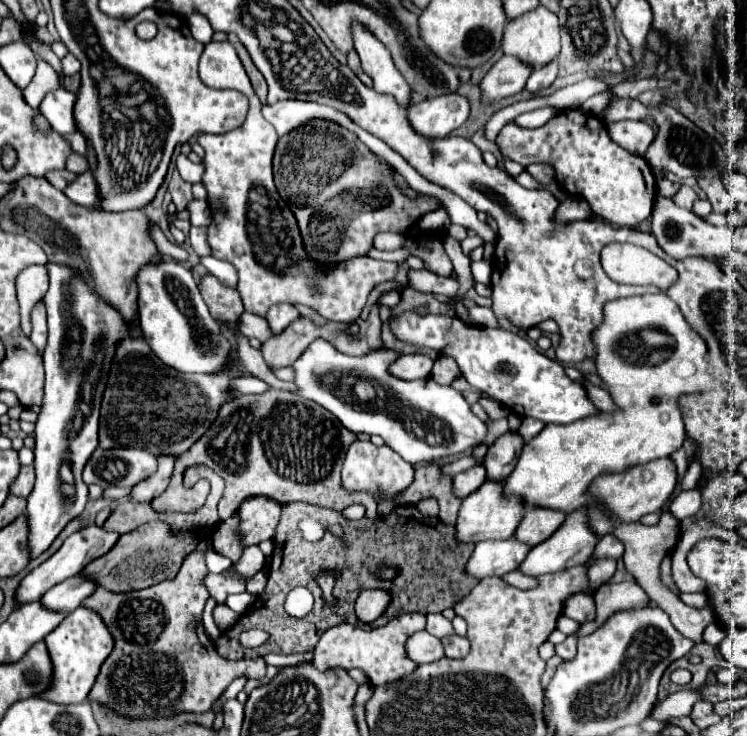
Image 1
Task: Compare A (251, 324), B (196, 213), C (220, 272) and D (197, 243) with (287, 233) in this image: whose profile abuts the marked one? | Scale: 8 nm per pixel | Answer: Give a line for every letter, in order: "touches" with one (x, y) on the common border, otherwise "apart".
A: touches (255, 313)
B: touches (210, 212)
C: touches (227, 263)
D: touches (207, 242)

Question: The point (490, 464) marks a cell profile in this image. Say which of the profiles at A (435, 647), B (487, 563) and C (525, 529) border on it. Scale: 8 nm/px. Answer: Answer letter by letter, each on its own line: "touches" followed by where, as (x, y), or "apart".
A: apart
B: apart
C: apart

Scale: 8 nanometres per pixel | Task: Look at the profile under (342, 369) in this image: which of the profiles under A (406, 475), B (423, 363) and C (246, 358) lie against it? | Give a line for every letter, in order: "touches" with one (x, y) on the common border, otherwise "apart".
A: touches (399, 455)
B: touches (401, 378)
C: touches (296, 385)

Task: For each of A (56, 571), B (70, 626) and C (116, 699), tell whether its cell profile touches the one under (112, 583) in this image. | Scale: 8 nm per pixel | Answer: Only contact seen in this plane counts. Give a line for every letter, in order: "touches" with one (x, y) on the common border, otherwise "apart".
A: touches (100, 555)
B: apart
C: touches (147, 586)

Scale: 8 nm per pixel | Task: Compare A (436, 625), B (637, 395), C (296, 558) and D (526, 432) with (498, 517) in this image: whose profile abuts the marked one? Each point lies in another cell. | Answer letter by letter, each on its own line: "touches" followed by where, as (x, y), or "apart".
A: apart
B: touches (512, 497)
C: touches (458, 541)
D: apart

